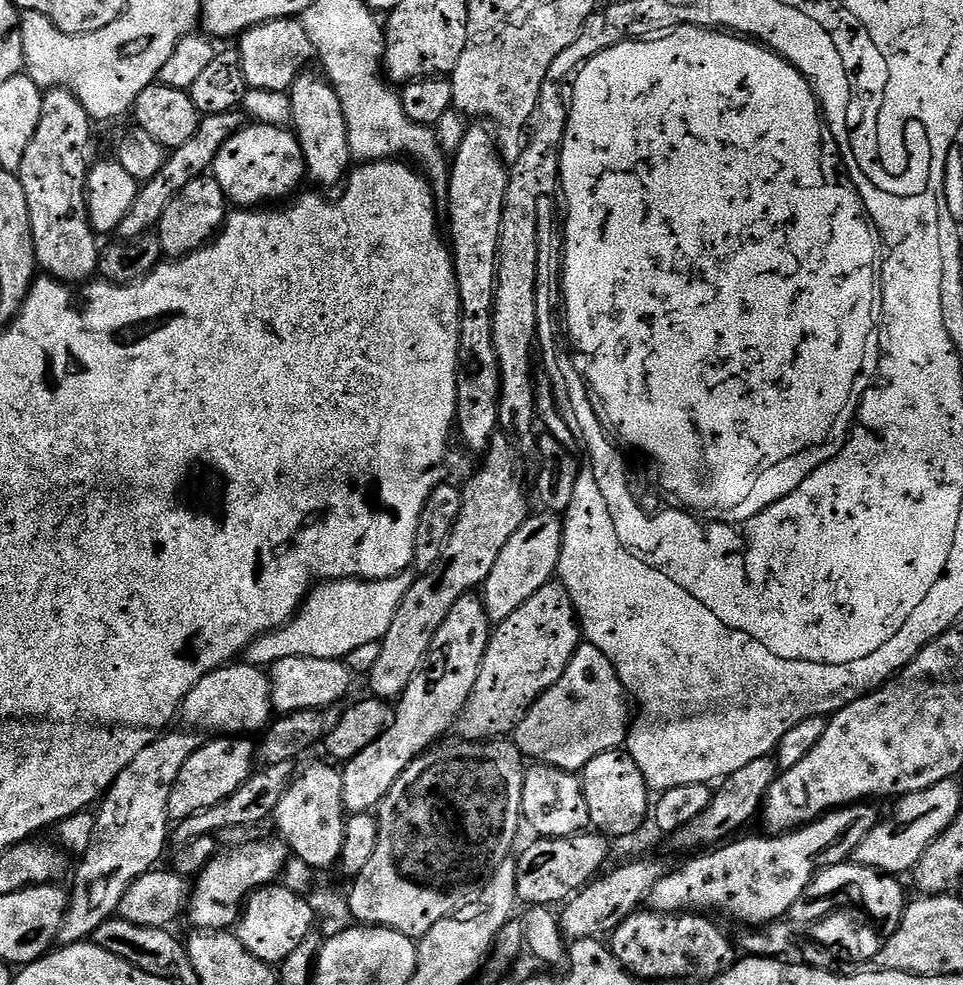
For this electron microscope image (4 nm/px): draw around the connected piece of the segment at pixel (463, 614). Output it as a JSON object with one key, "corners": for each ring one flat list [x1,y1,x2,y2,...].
{"corners":[[466,594,454,602,450,614,446,614,446,622,438,626,438,634,434,634,434,642,430,646,424,664,416,672,415,678,409,682,404,695,399,697,394,708,391,724,381,736,370,746,366,746,353,760,347,761,342,768,342,798,345,809,349,813,372,812,383,802,385,794,394,786,394,782,429,748,441,739,440,736,447,728,451,729,460,718,460,713,468,706,468,699,472,696,474,686,478,682,478,674,482,666,484,651,488,645,490,635,490,617,484,611,484,602,479,595]]}

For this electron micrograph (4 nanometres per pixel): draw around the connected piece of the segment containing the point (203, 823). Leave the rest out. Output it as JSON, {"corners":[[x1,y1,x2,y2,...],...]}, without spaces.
{"corners":[[293,761,278,762,257,769,252,776,222,802,204,809,190,818,179,821,174,828,174,840,177,845,188,844,199,836,215,835,219,830,230,826,253,827,264,821,275,811,282,794,296,774]]}

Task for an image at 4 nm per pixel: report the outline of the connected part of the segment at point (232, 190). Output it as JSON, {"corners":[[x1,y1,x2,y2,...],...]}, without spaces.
{"corners":[[259,122,240,129,218,150,210,172,220,183,225,197,236,206,260,206,263,200,288,196,306,180,304,151,300,142,285,127]]}

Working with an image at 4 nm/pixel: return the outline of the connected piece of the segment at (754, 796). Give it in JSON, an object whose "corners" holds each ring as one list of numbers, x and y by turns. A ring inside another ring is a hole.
{"corners":[[766,756,747,763,746,766,742,766,742,770,734,770,734,774,724,777,719,787,713,791,712,803,706,806,706,810,702,810,698,818,694,818,677,832,671,833,670,840,673,846,680,852,688,852,684,854,692,854,697,850,708,850,727,841,731,837,728,836,731,832,738,831,755,812,757,815,761,811,764,796,776,781,777,775,775,763]]}

